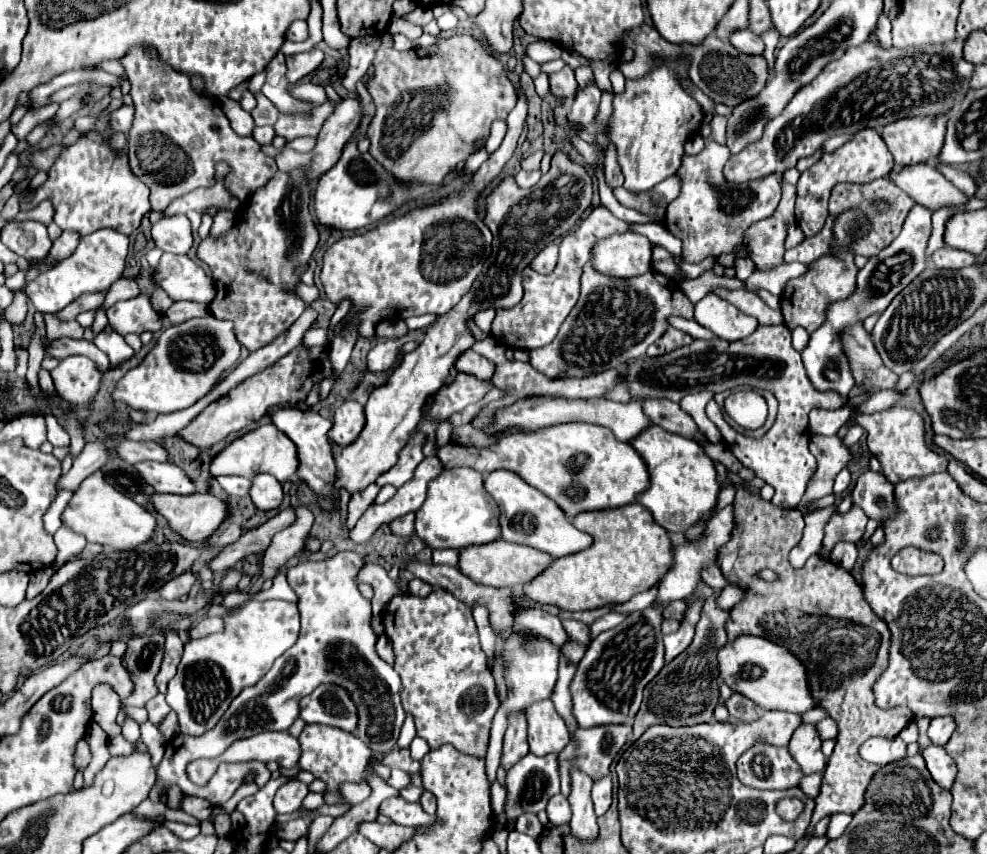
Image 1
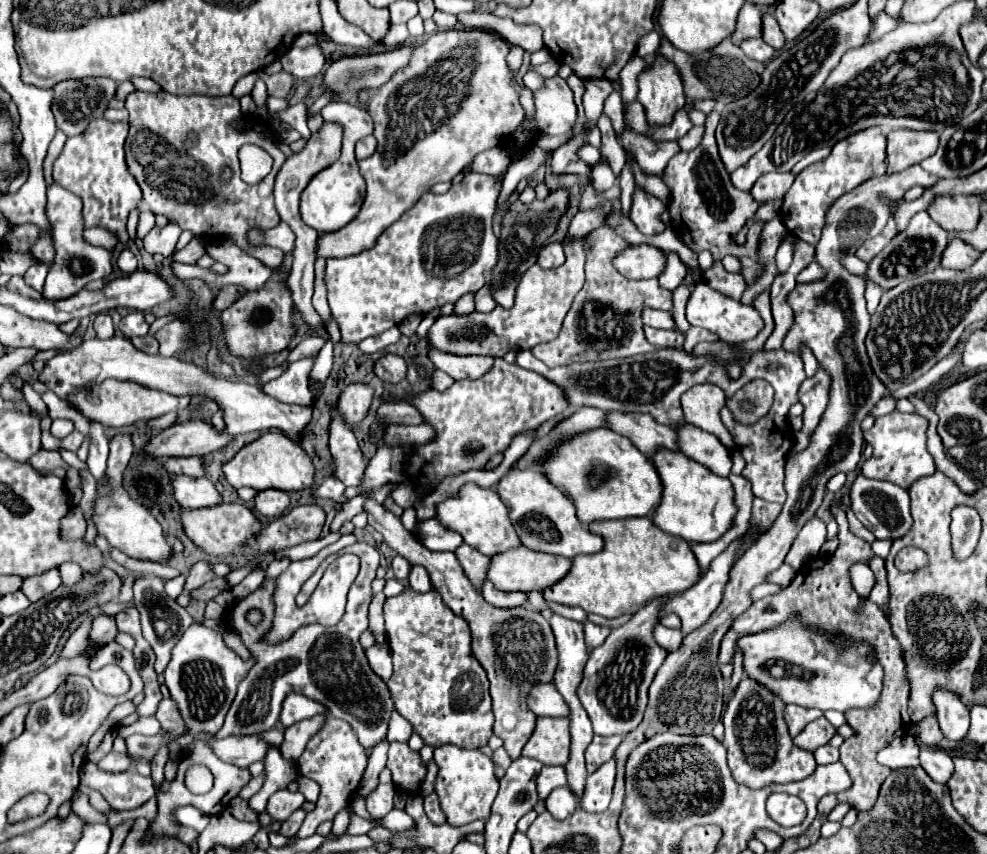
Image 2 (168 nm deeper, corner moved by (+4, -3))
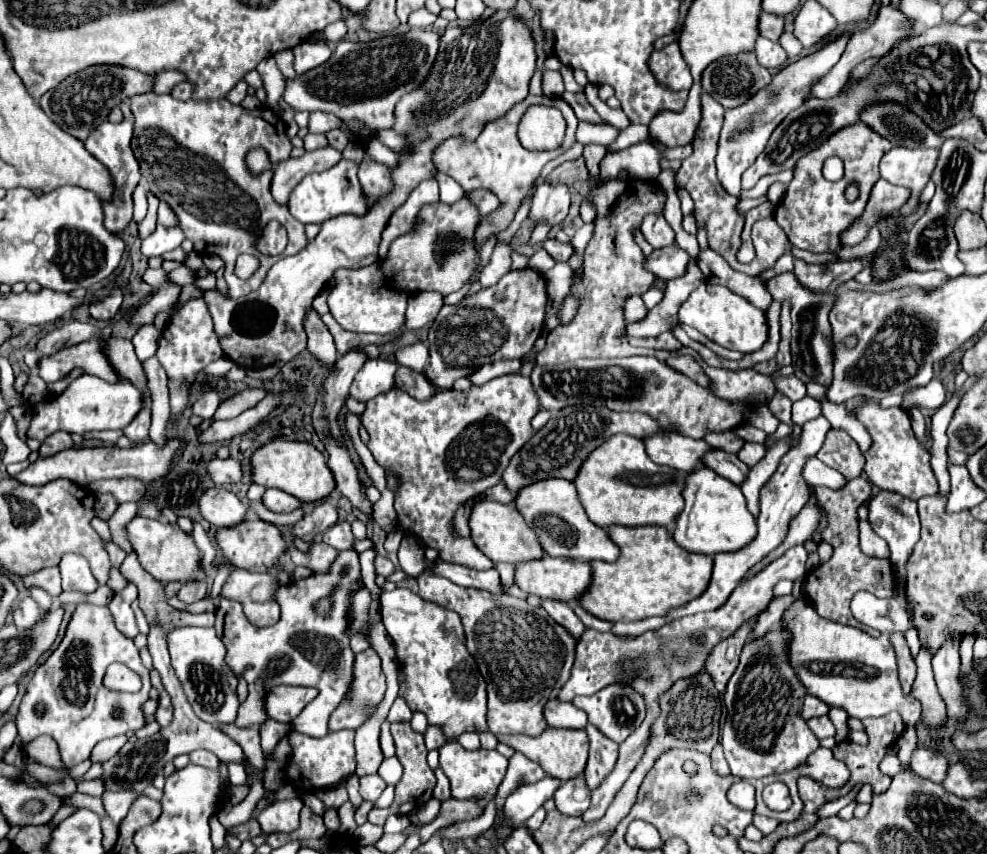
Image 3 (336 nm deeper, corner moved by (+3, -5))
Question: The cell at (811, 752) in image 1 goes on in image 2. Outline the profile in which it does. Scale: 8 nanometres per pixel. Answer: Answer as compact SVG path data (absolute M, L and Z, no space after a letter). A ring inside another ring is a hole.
M820 717L820 719L808 723L804 727L804 731L794 737L794 741L796 741L796 747L808 749L810 753L814 753L818 747L826 745L834 737L834 733L836 733L836 729L824 717Z

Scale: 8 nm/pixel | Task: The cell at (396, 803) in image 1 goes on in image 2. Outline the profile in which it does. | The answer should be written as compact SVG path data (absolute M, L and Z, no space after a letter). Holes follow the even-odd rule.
M380 785L374 793L370 793L366 797L366 807L368 807L368 813L372 817L384 817L384 815L388 815L394 809L392 787L394 785Z

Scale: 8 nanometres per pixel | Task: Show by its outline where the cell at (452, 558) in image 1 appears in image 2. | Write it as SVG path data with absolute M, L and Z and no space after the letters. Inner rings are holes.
M426 519L416 525L416 537L432 551L454 551L462 545L462 537L446 527L442 527L436 519Z

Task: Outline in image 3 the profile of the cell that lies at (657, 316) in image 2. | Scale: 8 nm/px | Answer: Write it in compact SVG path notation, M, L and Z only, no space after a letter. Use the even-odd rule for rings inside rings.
M633 295L633 299L625 301L625 321L633 323L633 321L641 321L647 315L647 309L641 301L641 297Z

